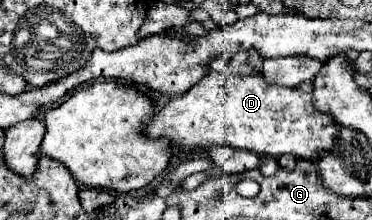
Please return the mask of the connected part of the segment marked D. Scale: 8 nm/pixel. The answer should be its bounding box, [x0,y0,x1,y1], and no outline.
[147,53,339,163]

